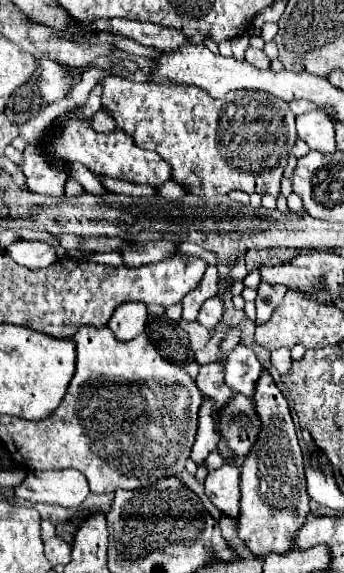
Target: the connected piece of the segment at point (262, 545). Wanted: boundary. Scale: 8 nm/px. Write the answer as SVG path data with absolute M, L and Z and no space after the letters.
M268 369L262 371L252 401L260 419L260 435L240 467L242 501L238 515L238 535L254 555L264 557L270 553L286 553L292 547L292 539L304 525L310 511L310 501L304 483L302 449L298 445L288 401L274 383Z

